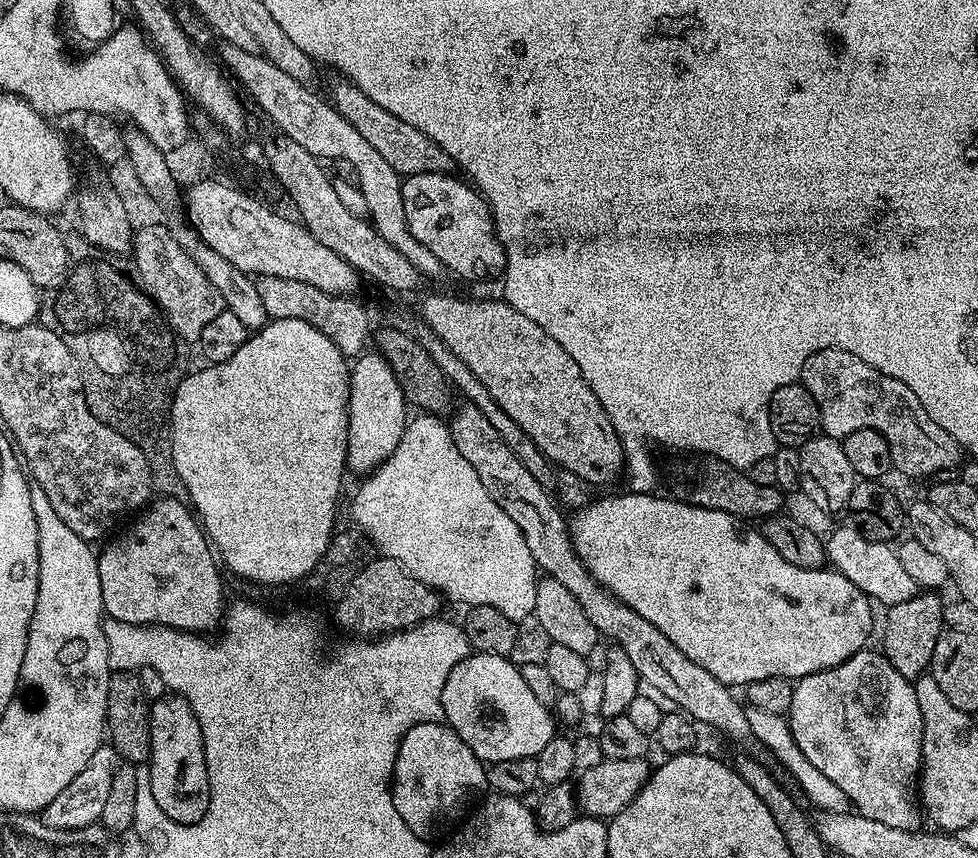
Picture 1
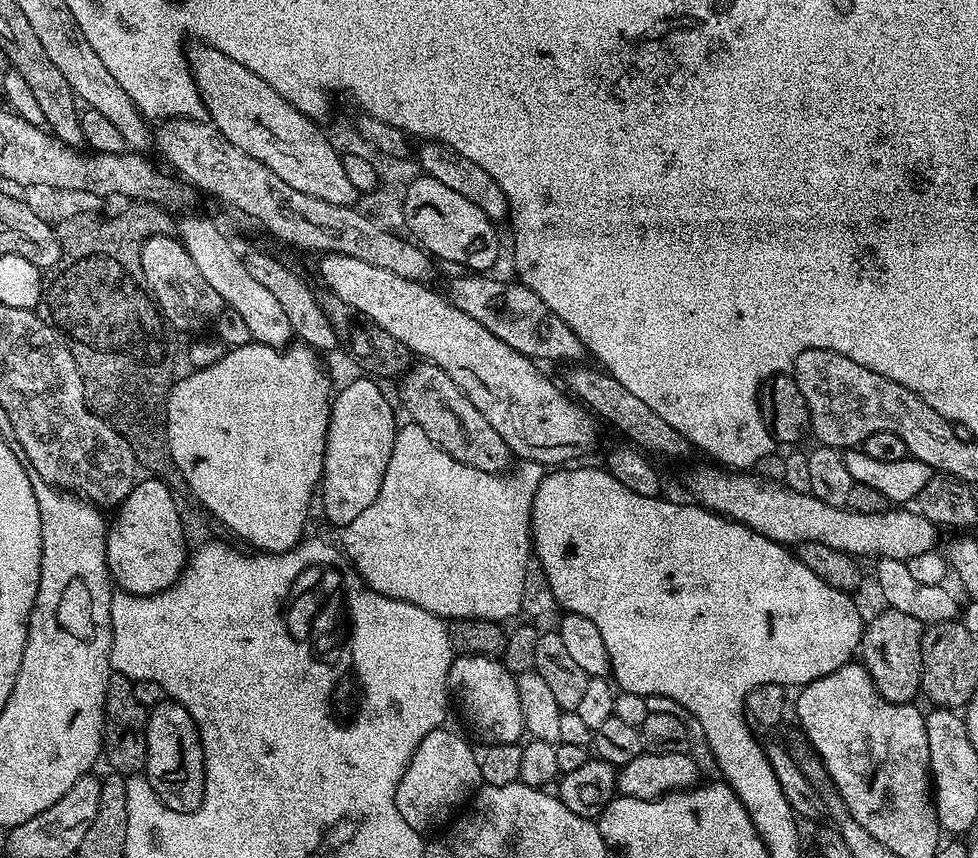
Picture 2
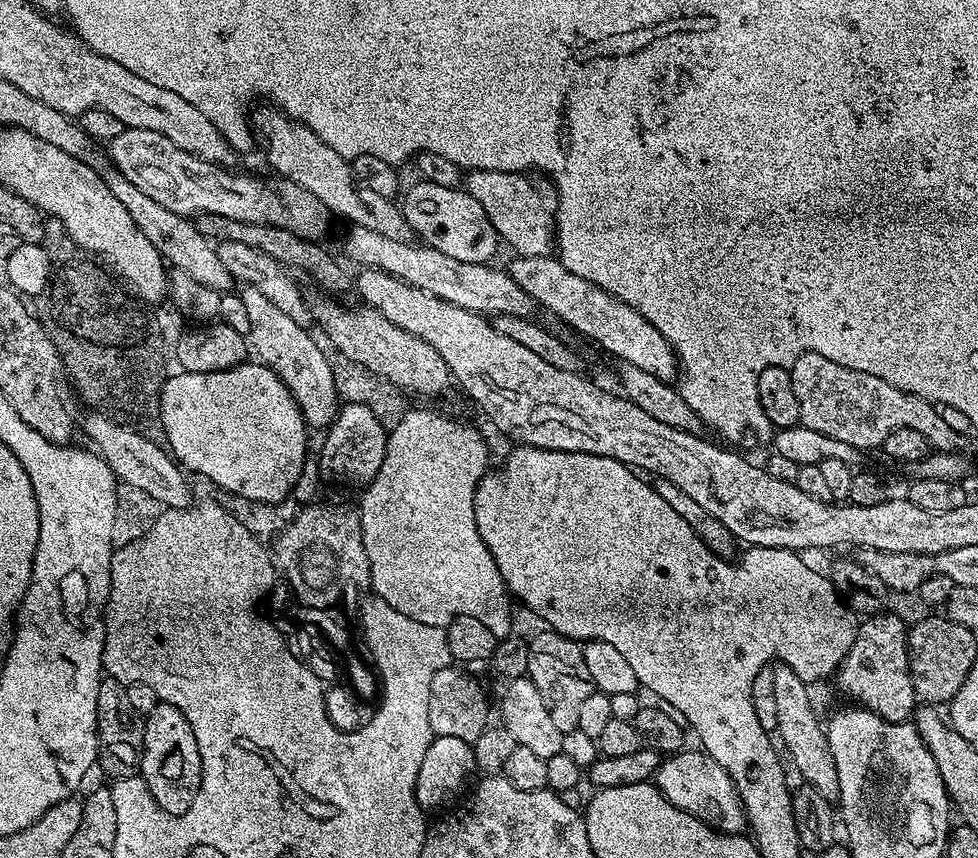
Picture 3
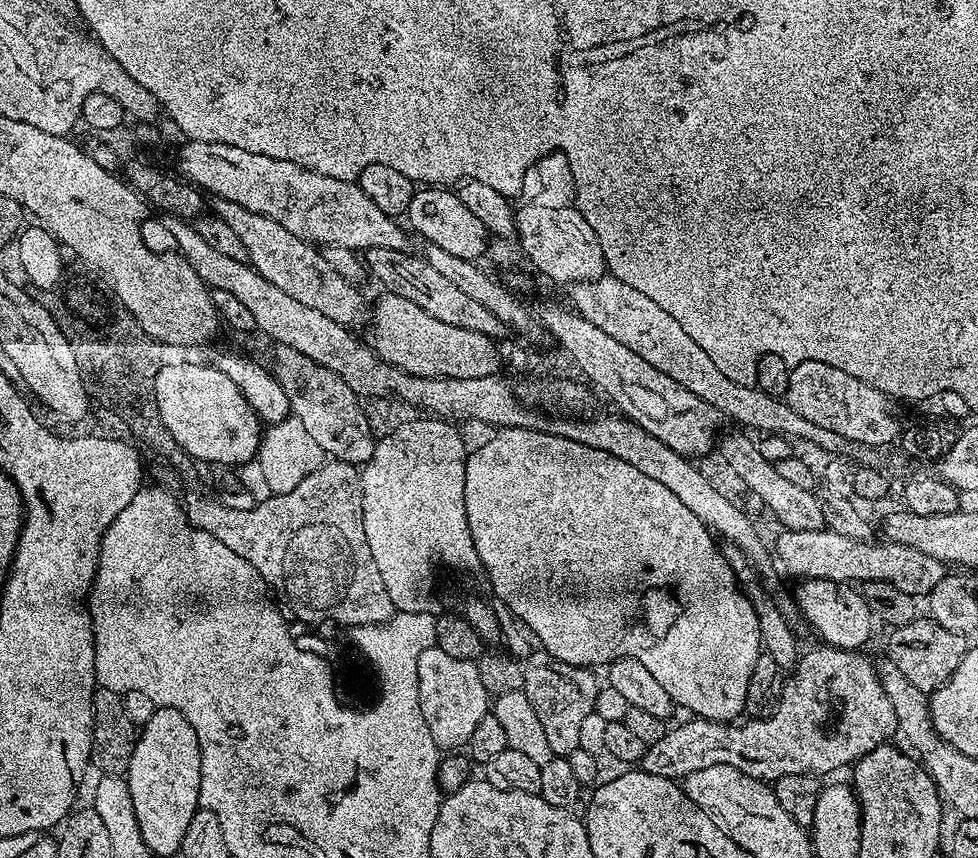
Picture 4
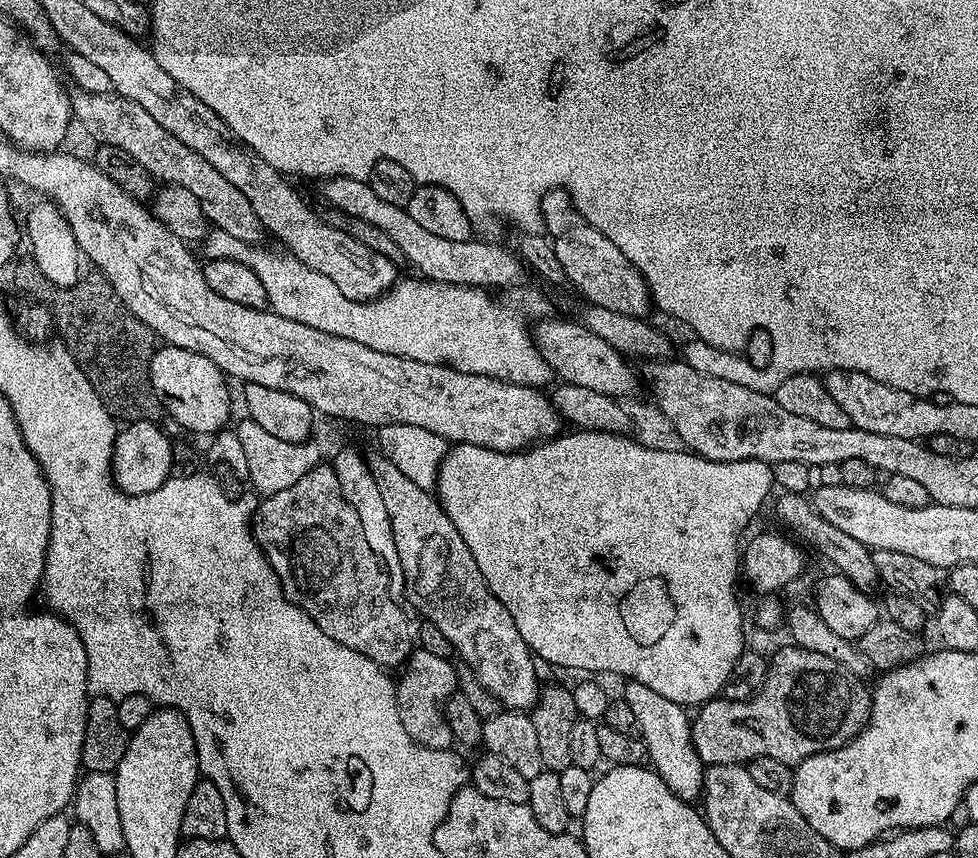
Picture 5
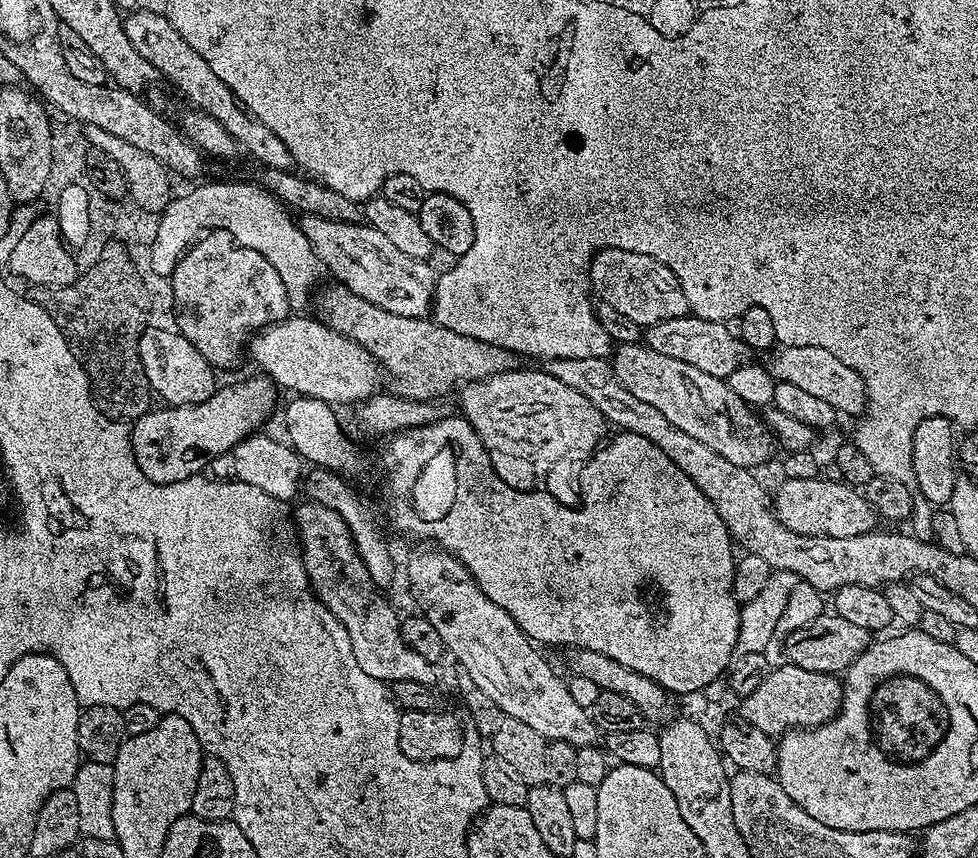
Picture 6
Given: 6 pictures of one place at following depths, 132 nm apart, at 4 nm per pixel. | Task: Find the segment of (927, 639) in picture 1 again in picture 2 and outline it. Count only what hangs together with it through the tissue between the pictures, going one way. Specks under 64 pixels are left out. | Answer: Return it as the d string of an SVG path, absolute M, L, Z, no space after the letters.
M888 608L867 621L863 636L860 637L859 659L870 678L878 686L882 698L895 704L911 704L921 695L922 682L922 638L925 625L910 614Z

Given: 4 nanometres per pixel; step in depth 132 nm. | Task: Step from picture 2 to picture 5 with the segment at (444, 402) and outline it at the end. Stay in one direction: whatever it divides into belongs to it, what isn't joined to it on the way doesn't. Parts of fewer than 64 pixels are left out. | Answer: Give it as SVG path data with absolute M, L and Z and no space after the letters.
M75 91L72 95L75 121L96 140L95 143L120 148L137 160L155 181L182 185L198 198L209 223L226 234L247 244L261 243L266 231L246 196L207 162L193 148L189 148L164 129L143 107L124 97L86 94Z

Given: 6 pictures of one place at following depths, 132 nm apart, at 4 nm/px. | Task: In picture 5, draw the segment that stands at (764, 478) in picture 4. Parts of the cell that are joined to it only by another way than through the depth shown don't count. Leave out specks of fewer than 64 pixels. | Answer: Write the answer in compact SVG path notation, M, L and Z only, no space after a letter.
M786 492L779 498L781 500L776 504L776 516L789 528L787 531L793 537L798 536L804 543L809 544L818 555L825 556L836 567L833 569L837 573L847 576L848 581L855 588L872 590L872 587L877 587L878 577L872 557L873 549L858 542L858 538L850 538L850 534L838 530L838 526L826 522L826 518L822 518L822 514L818 514L818 510L812 505L811 499L807 495L799 492Z

